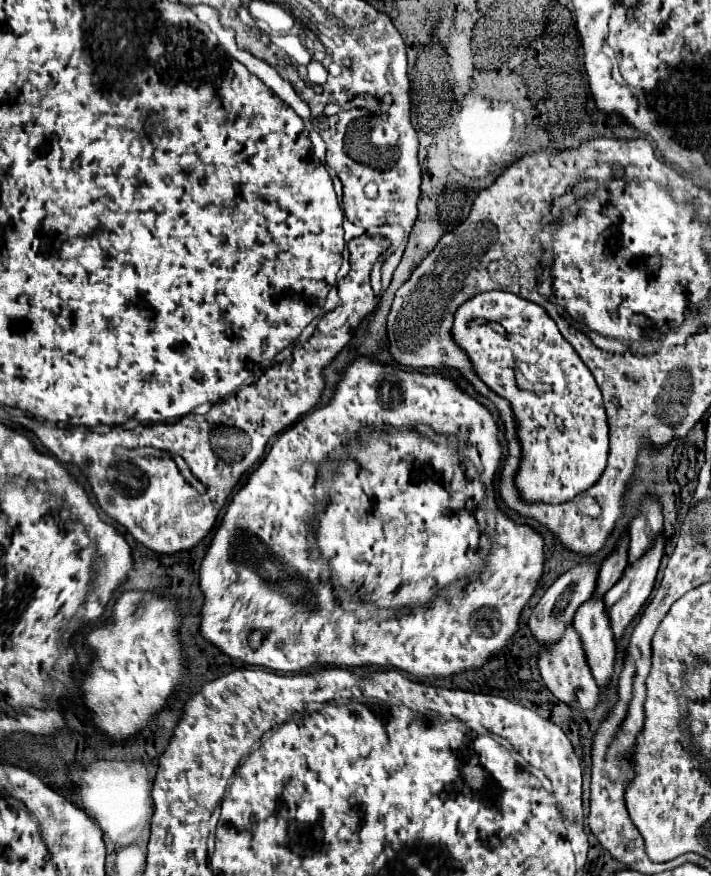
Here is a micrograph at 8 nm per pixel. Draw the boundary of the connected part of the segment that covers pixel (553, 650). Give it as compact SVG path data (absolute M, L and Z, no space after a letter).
M568 623L568 627L564 629L564 635L558 641L546 643L540 649L538 667L540 667L540 675L542 675L544 683L546 683L546 687L560 701L564 701L568 705L574 705L574 707L582 707L582 709L594 709L596 707L598 685L596 685L594 677L592 677L582 639L580 639L580 635L578 635L578 631L574 629L572 623Z

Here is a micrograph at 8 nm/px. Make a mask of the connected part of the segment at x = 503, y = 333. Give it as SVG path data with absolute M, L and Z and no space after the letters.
M486 291L472 297L472 301L466 301L456 311L452 331L458 345L472 359L478 377L492 391L512 403L524 453L522 467L516 477L520 495L528 501L562 503L592 487L592 483L596 483L596 479L602 475L608 457L608 423L602 395L596 379L580 355L576 355L574 347L562 337L544 307L508 291Z

